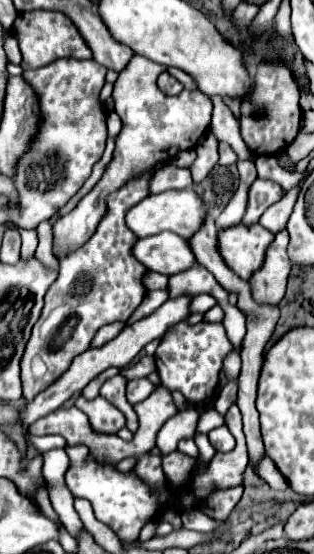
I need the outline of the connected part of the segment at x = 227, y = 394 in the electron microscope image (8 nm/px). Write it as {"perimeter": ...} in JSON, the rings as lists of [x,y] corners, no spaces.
{"perimeter":[[[237,378],[227,382],[227,386],[221,390],[221,394],[219,394],[217,402],[215,402],[215,410],[219,414],[225,414],[229,410],[229,406],[235,404],[235,400],[237,400]]]}

